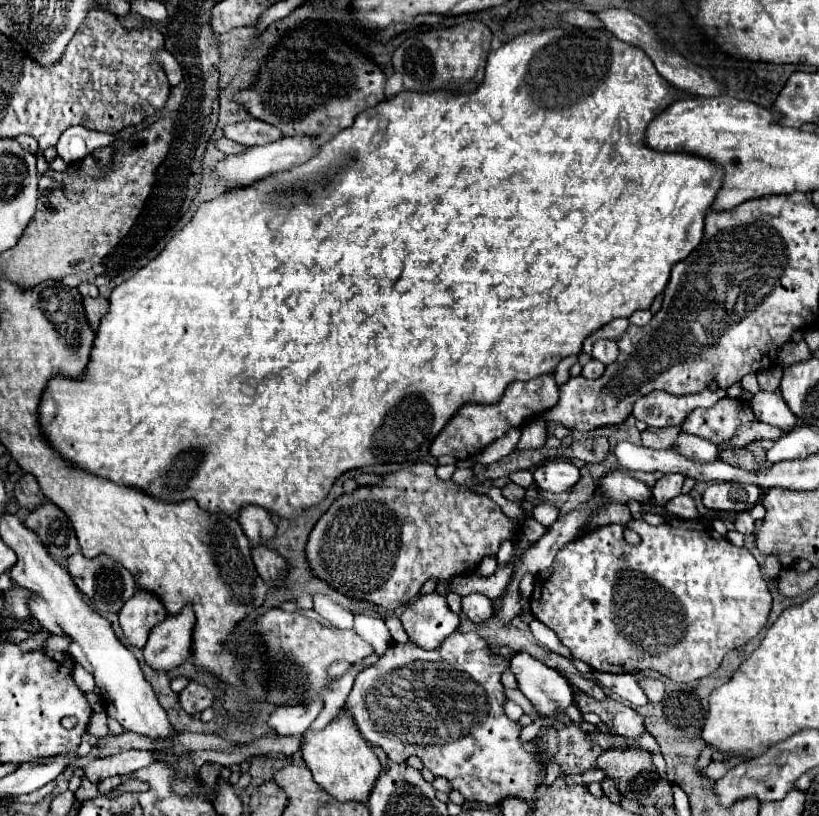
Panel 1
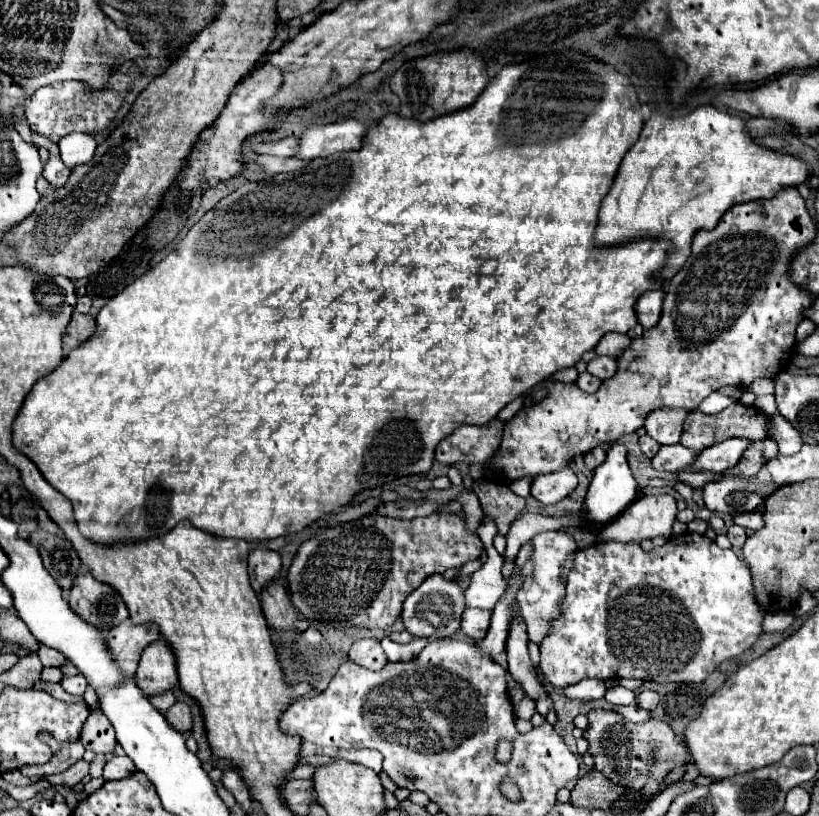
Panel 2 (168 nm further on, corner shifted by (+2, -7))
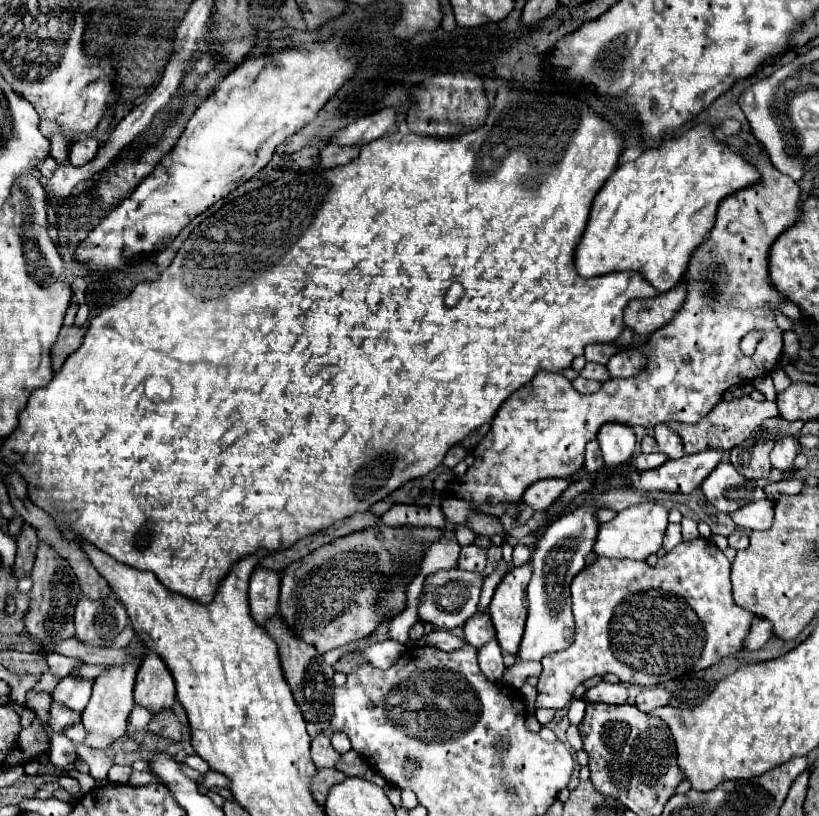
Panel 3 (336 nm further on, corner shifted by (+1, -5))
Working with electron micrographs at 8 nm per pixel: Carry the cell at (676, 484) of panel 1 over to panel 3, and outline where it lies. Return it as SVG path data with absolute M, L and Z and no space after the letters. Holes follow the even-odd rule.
M642 501L620 511L612 521L602 523L598 529L598 537L594 543L594 553L602 557L618 557L618 559L636 559L644 561L648 555L656 553L664 539L664 529L668 525L668 509L662 503Z

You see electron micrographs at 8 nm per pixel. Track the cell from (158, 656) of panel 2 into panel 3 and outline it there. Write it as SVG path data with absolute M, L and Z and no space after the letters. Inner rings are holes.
M150 651L142 659L142 665L138 669L134 701L136 701L136 705L142 705L154 713L160 713L162 709L172 707L176 701L174 679L172 679L166 663L154 651Z

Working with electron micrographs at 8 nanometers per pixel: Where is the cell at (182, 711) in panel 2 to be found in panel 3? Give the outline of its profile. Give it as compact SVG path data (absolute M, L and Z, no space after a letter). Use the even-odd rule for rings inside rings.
M164 709L158 715L154 715L148 729L152 733L168 737L172 741L180 741L180 737L182 737L182 725L180 725L180 721L178 721L178 717L174 715L172 709Z

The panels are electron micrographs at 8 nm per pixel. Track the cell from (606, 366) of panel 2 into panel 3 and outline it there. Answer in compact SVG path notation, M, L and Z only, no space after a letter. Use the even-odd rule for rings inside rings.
M586 363L586 367L580 371L580 375L586 379L594 379L594 381L608 381L610 379L606 365L600 365L600 363Z

